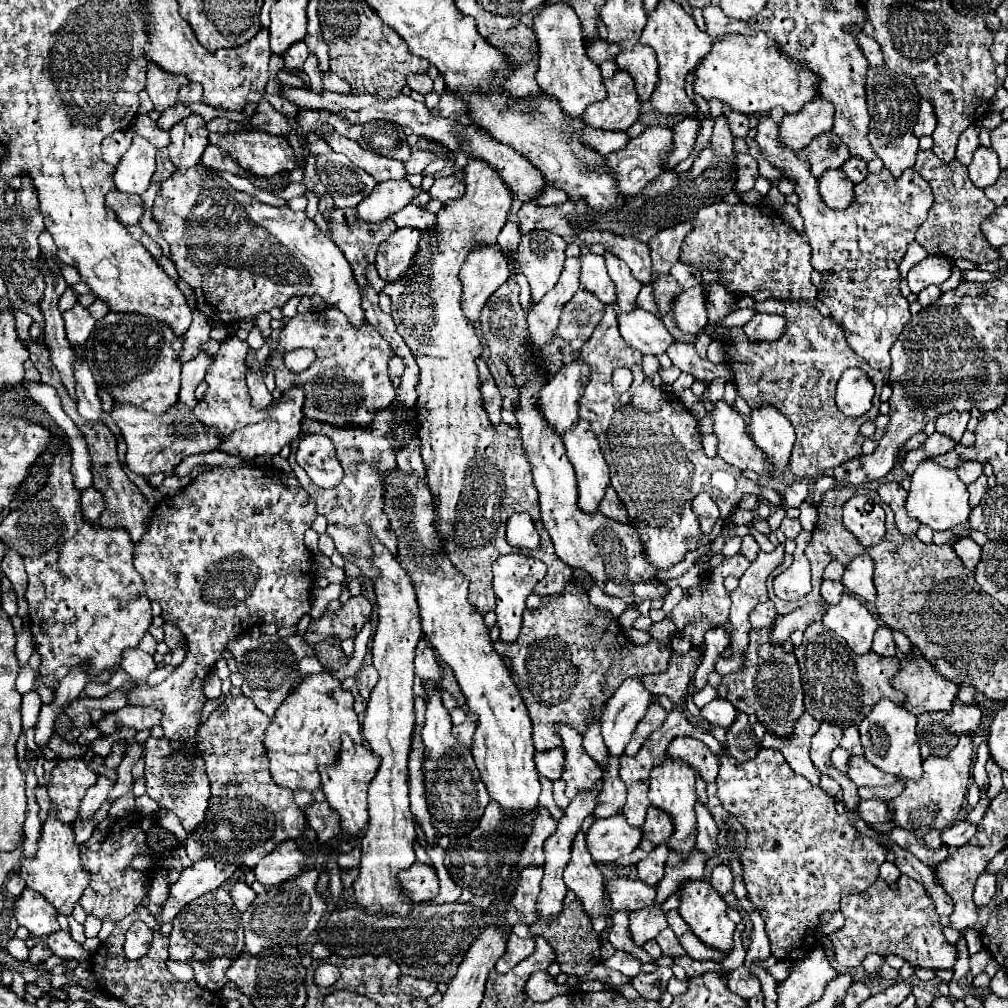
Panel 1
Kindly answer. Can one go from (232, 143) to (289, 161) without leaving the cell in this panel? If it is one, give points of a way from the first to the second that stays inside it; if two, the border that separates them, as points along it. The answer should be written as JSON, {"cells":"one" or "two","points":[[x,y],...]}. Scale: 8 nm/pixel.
{"cells":"one","points":[[254,161]]}

